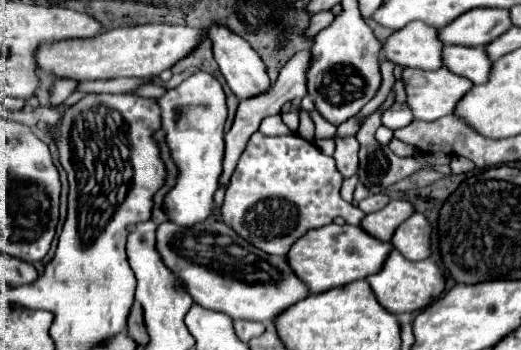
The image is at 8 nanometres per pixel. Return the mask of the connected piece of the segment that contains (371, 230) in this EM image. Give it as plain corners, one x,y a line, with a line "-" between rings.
391,200
387,204
387,208
371,212
371,214
365,214
365,218
361,220
359,226
369,236
373,236
373,238
377,238
381,242
389,242
393,232
395,232
395,228
403,220
407,220
411,214
413,214
413,206
409,202
405,202
405,200

